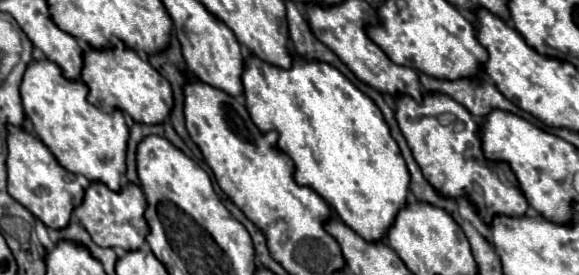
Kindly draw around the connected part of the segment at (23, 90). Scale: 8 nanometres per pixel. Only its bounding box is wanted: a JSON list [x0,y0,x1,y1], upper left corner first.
[20,59,128,191]

